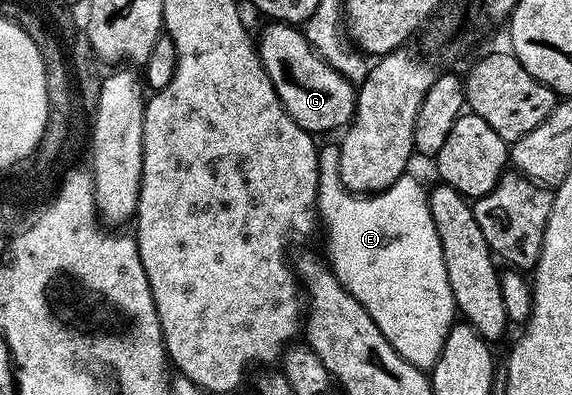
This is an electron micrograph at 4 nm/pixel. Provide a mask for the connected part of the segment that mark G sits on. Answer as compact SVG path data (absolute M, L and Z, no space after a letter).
M274 21L266 25L263 36L257 39L259 57L293 121L312 133L346 128L355 117L357 91L353 84L311 48L306 34L298 26Z

